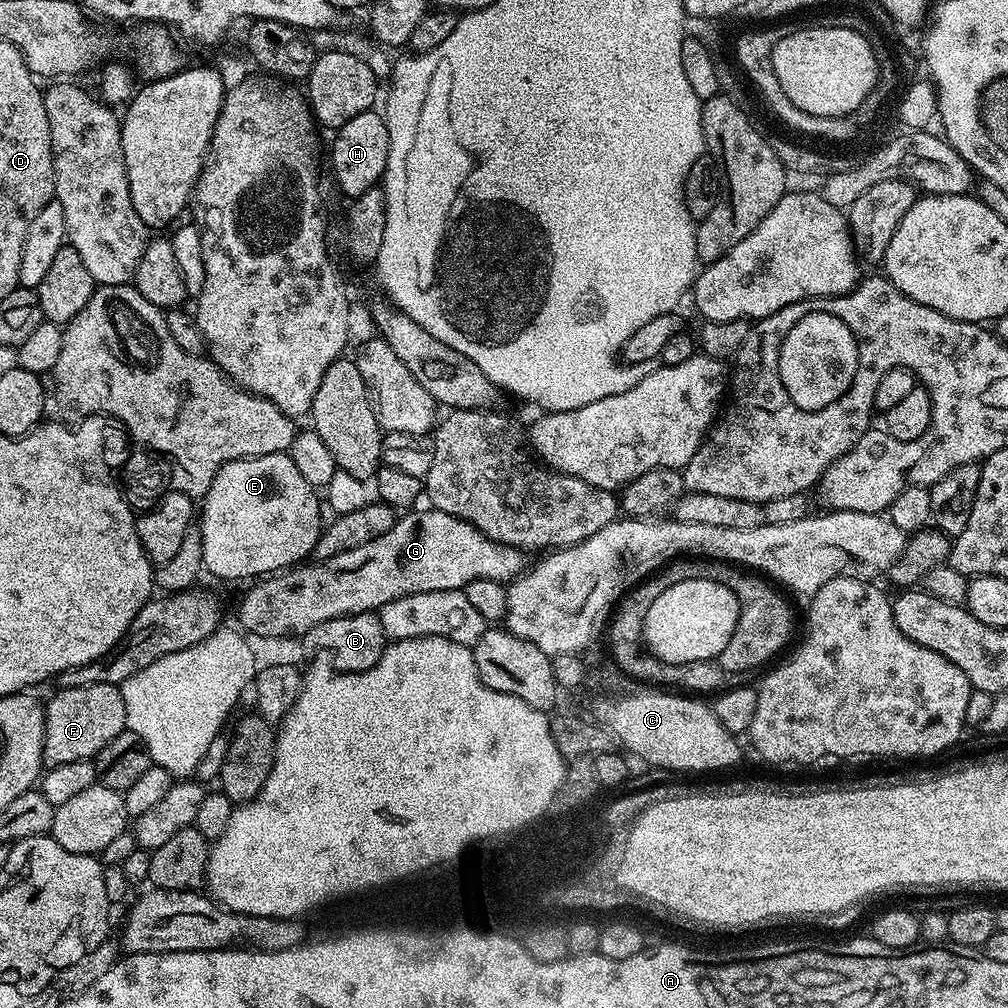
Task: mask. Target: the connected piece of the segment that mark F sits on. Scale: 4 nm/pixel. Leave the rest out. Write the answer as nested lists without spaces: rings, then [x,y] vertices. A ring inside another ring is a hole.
[[[91,684],[56,690],[44,704],[44,762],[51,766],[75,760],[92,760],[118,734],[126,731],[126,706],[119,687]]]

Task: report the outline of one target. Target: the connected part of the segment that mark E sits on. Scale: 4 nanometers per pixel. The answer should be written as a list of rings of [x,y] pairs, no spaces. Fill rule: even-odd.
[[[275,452],[265,456],[255,456],[249,460],[235,460],[229,464],[222,465],[214,478],[214,482],[210,482],[210,490],[202,497],[202,504],[204,504],[204,509],[201,512],[199,509],[198,527],[202,534],[202,558],[204,559],[207,575],[217,576],[220,580],[249,579],[248,581],[251,581],[253,578],[267,577],[269,574],[283,573],[285,570],[307,561],[315,553],[316,543],[322,531],[322,523],[320,524],[320,504],[322,508],[322,500],[306,482],[306,478],[302,478],[302,474],[298,474],[298,466],[294,466],[291,455]]]

